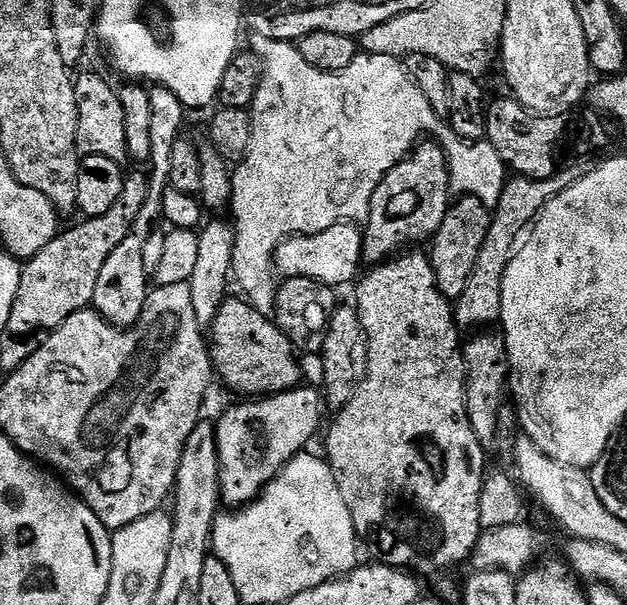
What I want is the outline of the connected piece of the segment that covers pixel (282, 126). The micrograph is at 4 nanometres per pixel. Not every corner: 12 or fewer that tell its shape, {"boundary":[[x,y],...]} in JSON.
{"boundary":[[262,36],[231,172],[233,276],[274,311],[290,236],[368,221],[422,138],[496,208],[488,142],[431,110],[400,59],[320,72]]}

